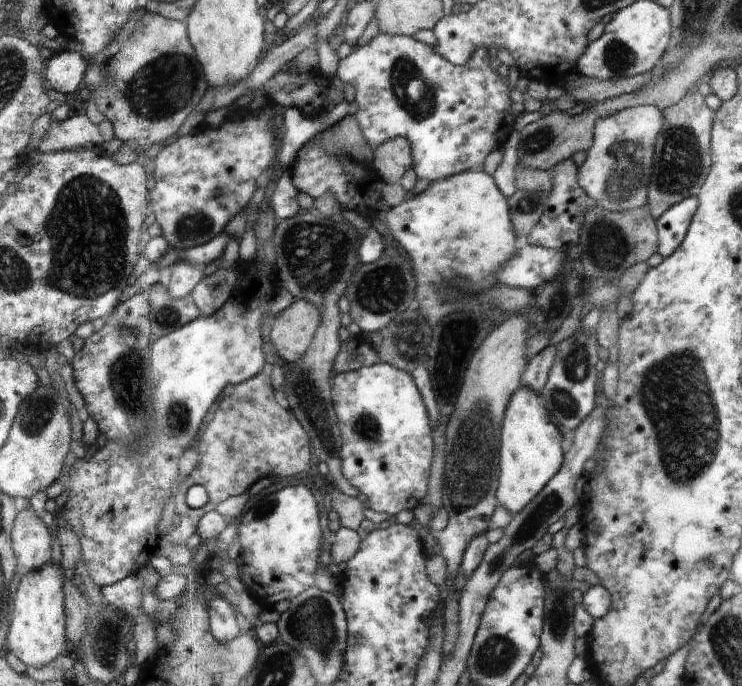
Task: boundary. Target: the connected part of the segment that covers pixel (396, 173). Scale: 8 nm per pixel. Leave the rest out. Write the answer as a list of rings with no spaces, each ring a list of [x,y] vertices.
[[[406,137],[385,140],[373,149],[371,166],[384,182],[398,183],[404,172],[413,166],[414,147]]]

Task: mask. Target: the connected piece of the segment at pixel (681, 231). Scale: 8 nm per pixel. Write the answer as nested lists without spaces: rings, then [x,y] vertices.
[[[696,196],[676,203],[659,220],[659,251],[662,258],[672,255],[682,244],[695,215],[699,200]]]

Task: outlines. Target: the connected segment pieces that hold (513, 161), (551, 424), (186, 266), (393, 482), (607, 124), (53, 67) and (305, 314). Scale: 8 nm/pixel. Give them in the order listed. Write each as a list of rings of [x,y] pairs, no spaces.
[[[511,129],[504,143],[503,159],[493,176],[496,176],[496,184],[504,188],[504,196],[512,196],[516,191],[515,168],[518,161],[517,144],[520,142],[520,131]]]
[[[522,387],[512,395],[502,428],[500,484],[497,489],[497,499],[506,510],[512,514],[520,512],[562,468],[564,454],[568,452],[568,448],[564,448],[565,432],[546,408],[542,391]]]
[[[182,261],[181,263],[174,263],[170,266],[172,275],[170,282],[167,285],[169,295],[172,298],[184,298],[191,294],[198,281],[204,276],[204,263],[189,263]]]
[[[374,363],[373,365],[363,366],[355,371],[334,374],[331,383],[331,399],[337,414],[338,428],[341,432],[341,465],[343,475],[346,480],[362,492],[370,501],[370,508],[376,512],[388,512],[388,514],[398,514],[402,510],[414,510],[416,504],[426,496],[426,488],[429,488],[430,462],[434,458],[434,430],[430,419],[427,405],[421,396],[420,388],[415,383],[410,374],[403,370],[396,370],[388,363]]]
[[[656,105],[626,107],[614,114],[595,121],[594,142],[587,150],[587,157],[577,169],[577,181],[594,206],[609,211],[636,208],[647,204],[650,170],[654,158],[654,140],[664,126],[664,114]]]
[[[66,48],[65,51],[54,54],[48,66],[48,82],[54,92],[72,94],[82,78],[85,78],[86,60],[76,51]]]
[[[296,300],[290,307],[275,314],[274,319],[271,341],[285,362],[296,363],[308,352],[321,326],[321,312],[312,303]]]

